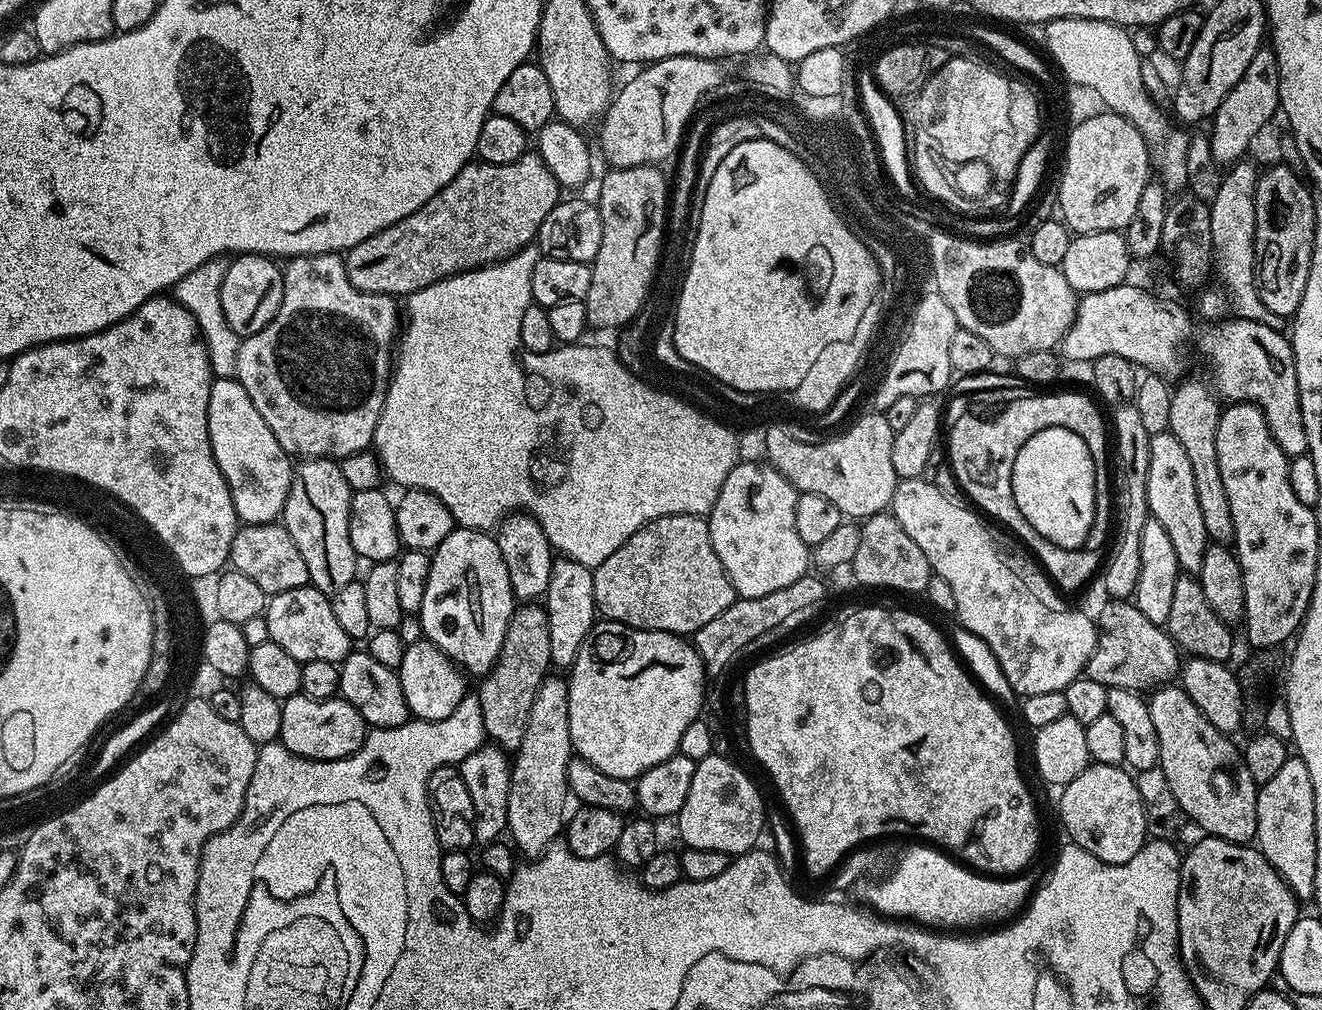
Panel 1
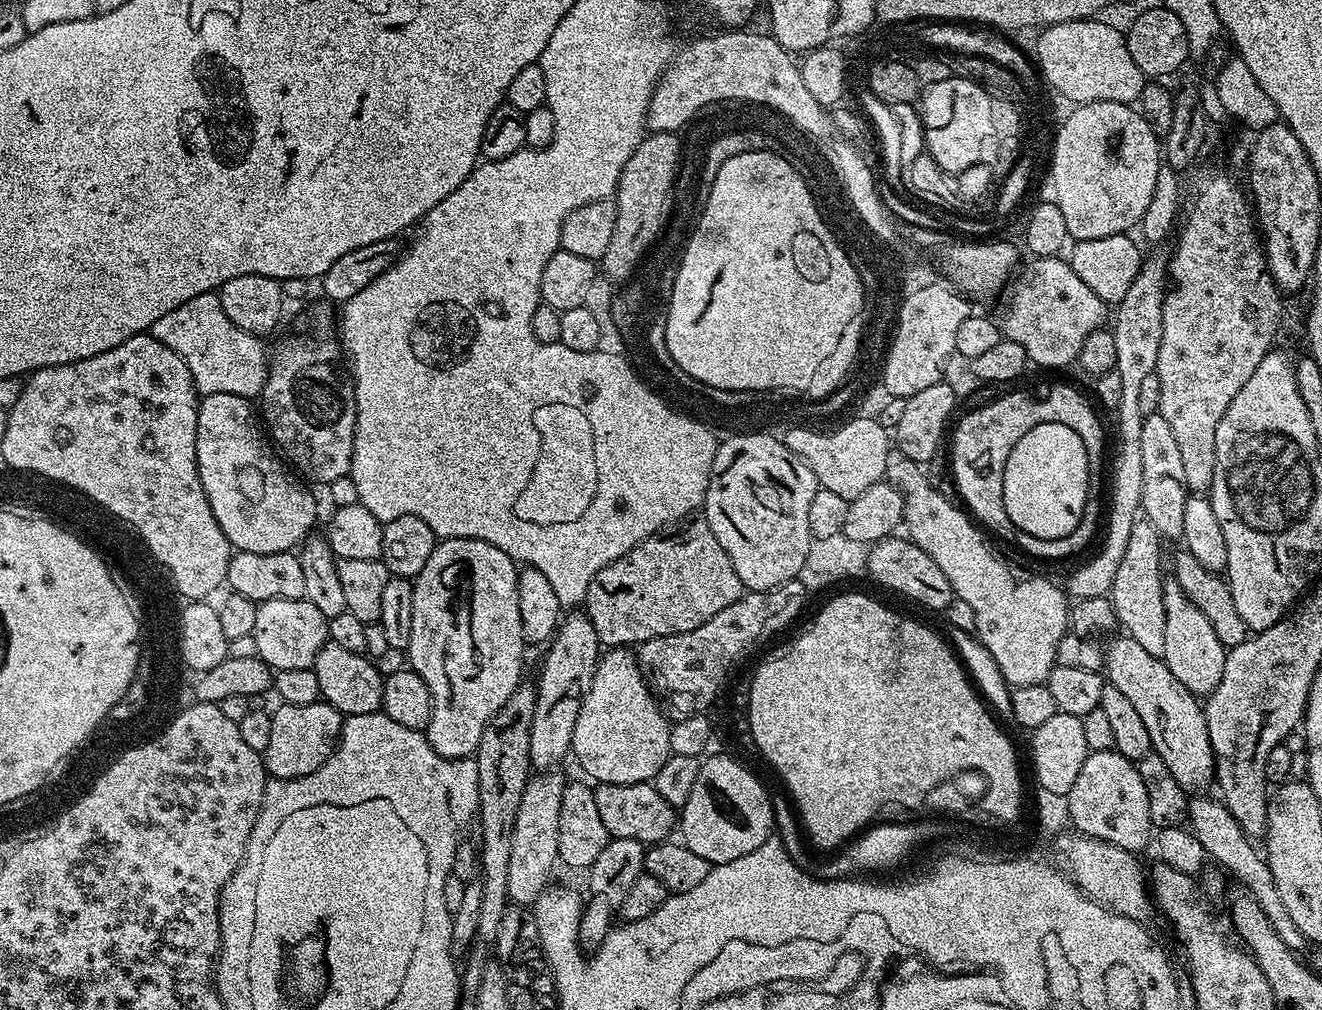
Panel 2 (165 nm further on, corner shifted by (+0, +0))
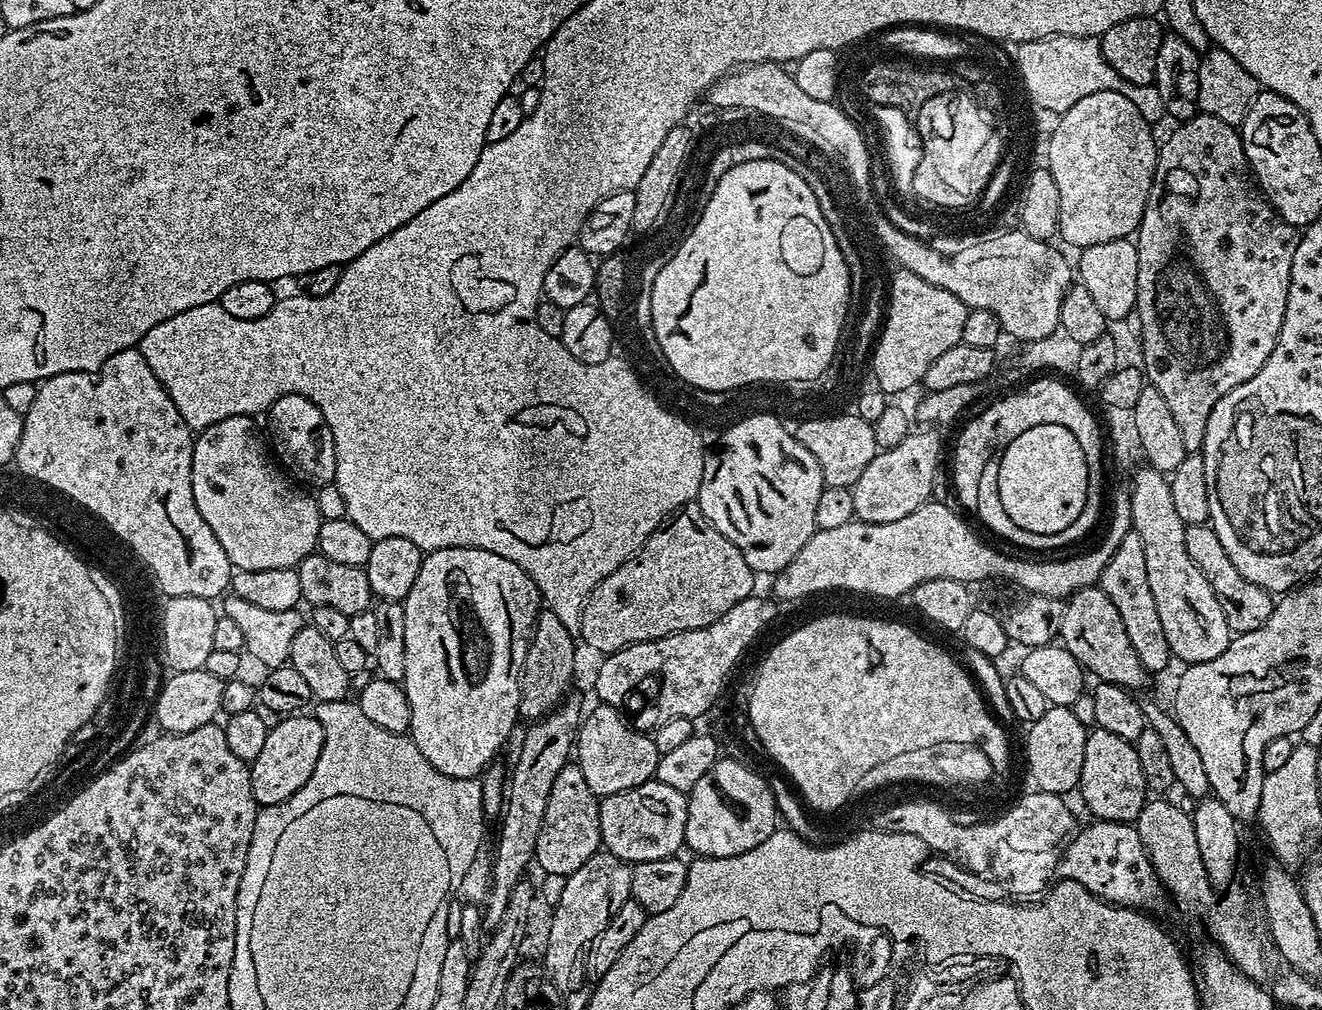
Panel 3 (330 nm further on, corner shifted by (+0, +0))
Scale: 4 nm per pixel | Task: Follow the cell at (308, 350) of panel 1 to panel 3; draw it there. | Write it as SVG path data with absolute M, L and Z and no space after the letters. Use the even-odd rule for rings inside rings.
M286 394L278 398L278 402L269 406L266 419L268 419L269 432L267 435L270 437L270 448L275 459L301 485L319 486L335 481L334 434L330 426L326 426L326 418L322 418L322 410L318 410L318 406L310 402L310 398L298 394ZM270 435L272 435L272 440Z

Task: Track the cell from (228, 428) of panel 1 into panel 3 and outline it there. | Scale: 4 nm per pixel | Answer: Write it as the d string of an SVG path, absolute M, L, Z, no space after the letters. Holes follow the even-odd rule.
M227 416L222 418L222 422L214 422L214 426L199 429L192 442L194 502L198 506L198 514L206 518L206 526L214 530L214 538L222 542L222 550L226 550L226 558L230 558L233 569L296 568L306 557L317 551L320 511L315 499L309 493L307 496L304 493L307 491L293 483L278 467L277 461L270 455L269 445L262 432L260 437L256 423L251 416Z

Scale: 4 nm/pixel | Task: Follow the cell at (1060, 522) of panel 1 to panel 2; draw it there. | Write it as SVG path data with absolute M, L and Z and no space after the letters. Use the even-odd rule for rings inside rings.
M1046 422L1034 426L1010 450L1004 471L1006 514L1014 527L1034 538L1056 539L1070 534L1086 506L1088 459L1082 438L1068 424Z

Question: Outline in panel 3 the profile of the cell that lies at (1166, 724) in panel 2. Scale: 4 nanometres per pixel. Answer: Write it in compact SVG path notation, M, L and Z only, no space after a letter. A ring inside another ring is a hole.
M1099 586L1079 588L1072 593L1059 613L1058 623L1059 643L1070 650L1074 658L1078 658L1085 673L1092 675L1093 672L1097 681L1117 684L1129 690L1137 690L1136 688L1143 686L1146 673L1142 662L1138 662L1138 654L1134 654L1134 646L1130 646L1126 625L1122 623L1114 602L1106 598Z

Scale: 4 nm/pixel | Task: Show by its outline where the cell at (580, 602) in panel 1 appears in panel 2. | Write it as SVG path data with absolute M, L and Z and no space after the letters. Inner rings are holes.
M572 610L561 619L556 635L547 645L544 665L540 668L540 680L535 681L536 705L534 722L530 726L530 758L536 770L552 770L569 755L574 738L574 722L578 722L578 710L594 682L596 665L602 655L602 645L587 614Z

